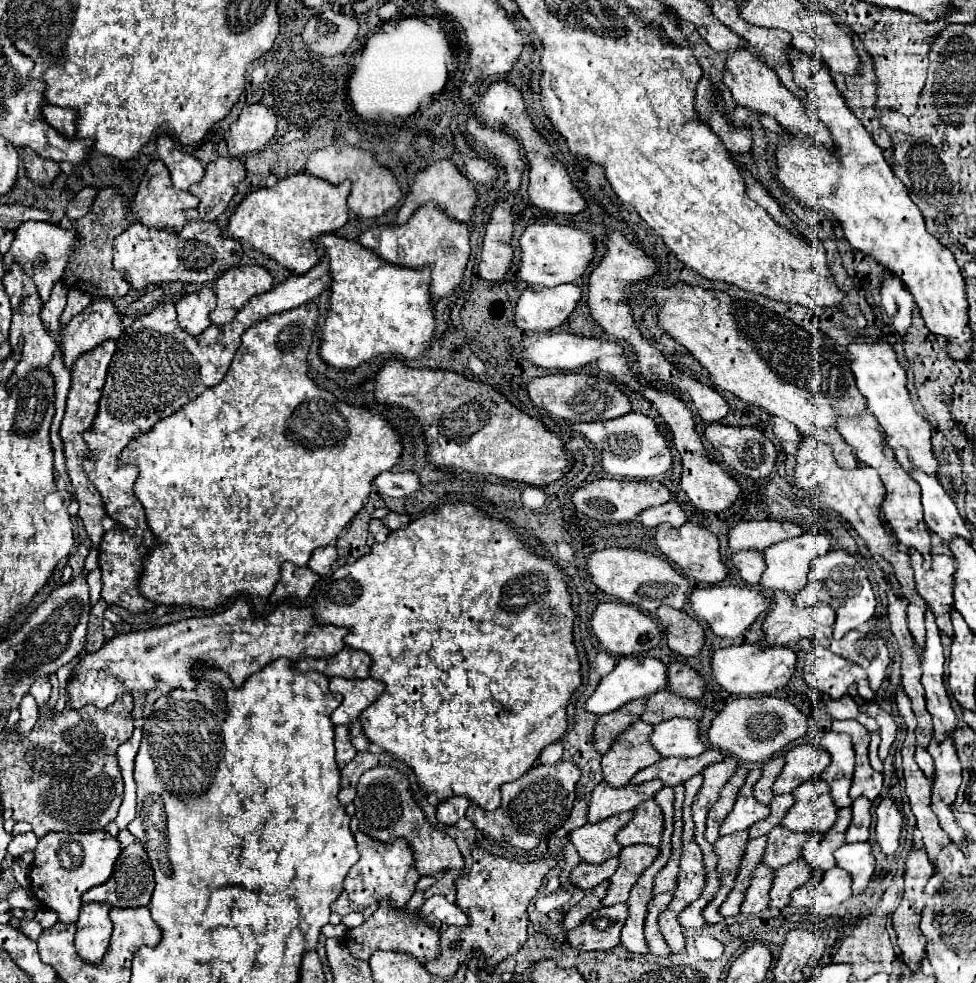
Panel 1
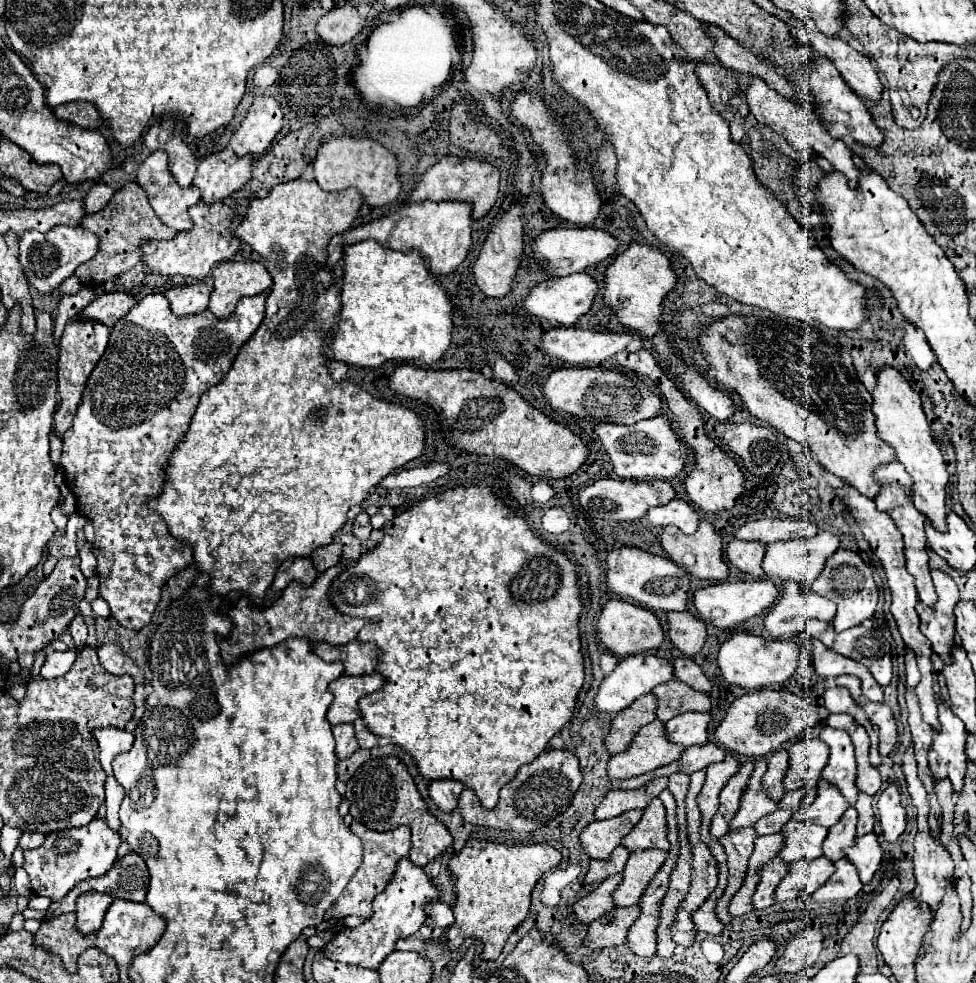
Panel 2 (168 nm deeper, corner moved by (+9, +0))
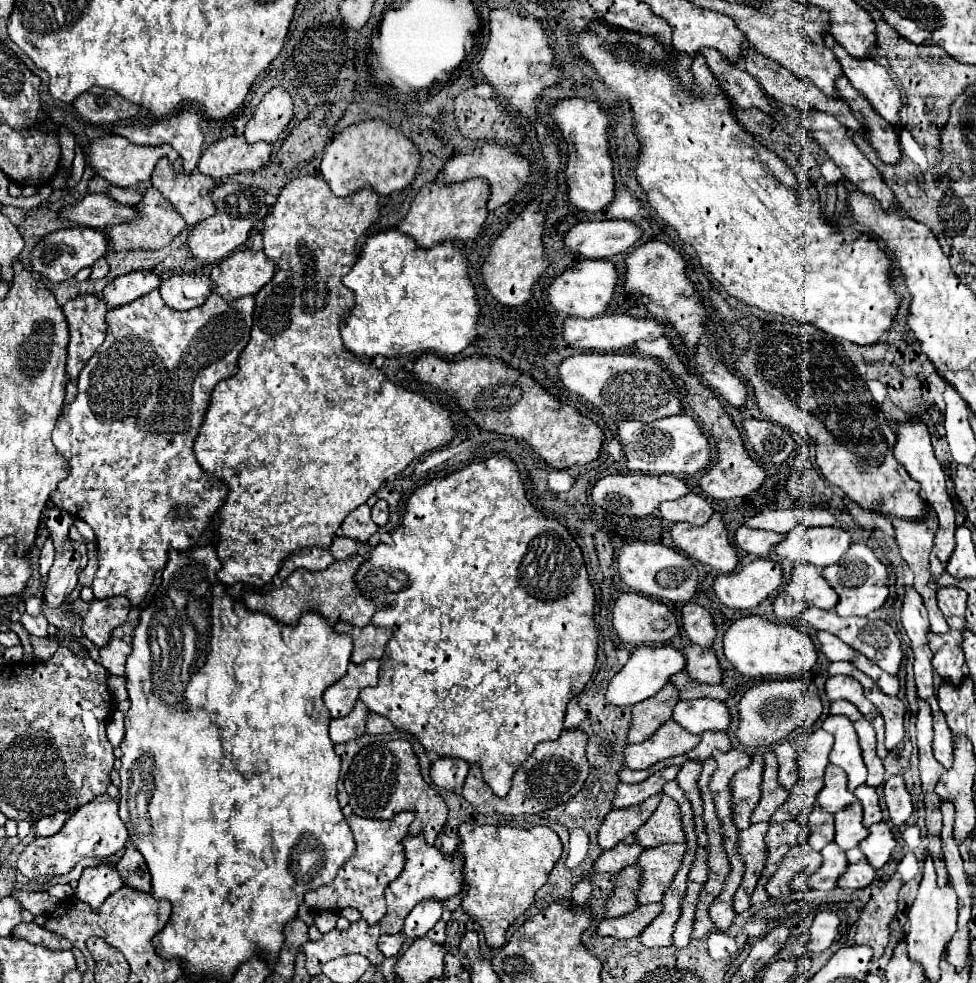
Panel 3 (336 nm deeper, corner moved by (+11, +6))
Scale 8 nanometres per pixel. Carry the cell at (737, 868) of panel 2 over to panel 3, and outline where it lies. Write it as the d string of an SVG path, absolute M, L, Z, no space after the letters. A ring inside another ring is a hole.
M759 822L759 824L751 824L747 830L739 832L739 842L737 842L737 852L745 864L745 872L743 872L743 880L741 886L735 892L733 898L733 908L735 912L745 912L749 908L749 894L753 892L761 868L765 866L765 832L769 828L769 822Z

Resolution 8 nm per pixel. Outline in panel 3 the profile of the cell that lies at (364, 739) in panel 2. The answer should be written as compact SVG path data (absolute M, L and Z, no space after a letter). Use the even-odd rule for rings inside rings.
M369 712L367 724L365 724L365 732L367 732L367 734L389 734L389 732L393 732L393 730L395 730L395 728L393 728L393 724L391 724L387 718Z

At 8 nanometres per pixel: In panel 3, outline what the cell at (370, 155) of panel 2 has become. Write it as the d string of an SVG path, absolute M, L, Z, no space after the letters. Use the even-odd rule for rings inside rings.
M367 120L351 124L335 134L335 138L325 146L319 170L335 196L349 196L361 188L371 188L379 196L389 196L411 184L417 164L417 148L407 136L387 126L383 120Z

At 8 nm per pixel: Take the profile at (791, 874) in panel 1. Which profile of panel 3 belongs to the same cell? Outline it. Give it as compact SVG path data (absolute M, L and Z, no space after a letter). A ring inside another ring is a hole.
M829 842L821 850L821 856L823 856L823 862L819 870L809 876L807 884L811 886L811 890L833 890L841 872L845 872L845 864L847 864L845 852L841 852L837 844Z

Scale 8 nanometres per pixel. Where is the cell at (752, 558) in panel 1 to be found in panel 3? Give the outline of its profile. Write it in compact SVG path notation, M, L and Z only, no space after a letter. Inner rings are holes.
M741 526L737 532L735 532L735 542L737 546L751 554L751 556L757 556L757 558L767 558L771 548L775 544L779 544L779 540L783 540L781 534L777 532L767 532L767 530L753 530L753 528L745 528Z

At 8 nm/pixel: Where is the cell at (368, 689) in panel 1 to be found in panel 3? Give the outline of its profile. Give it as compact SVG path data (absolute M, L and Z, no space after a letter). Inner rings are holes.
M367 660L365 664L349 664L347 674L323 692L323 702L333 718L349 714L357 702L357 696L367 686L377 686L379 660Z

